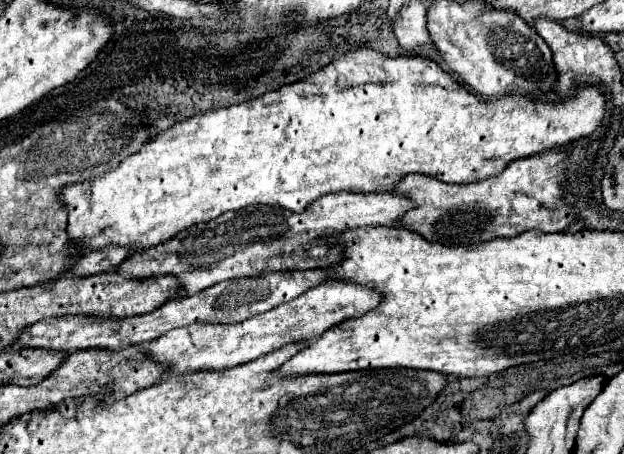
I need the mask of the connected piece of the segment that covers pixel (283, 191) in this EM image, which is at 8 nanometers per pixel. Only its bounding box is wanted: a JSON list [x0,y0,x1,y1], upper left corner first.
[60,48,606,250]

